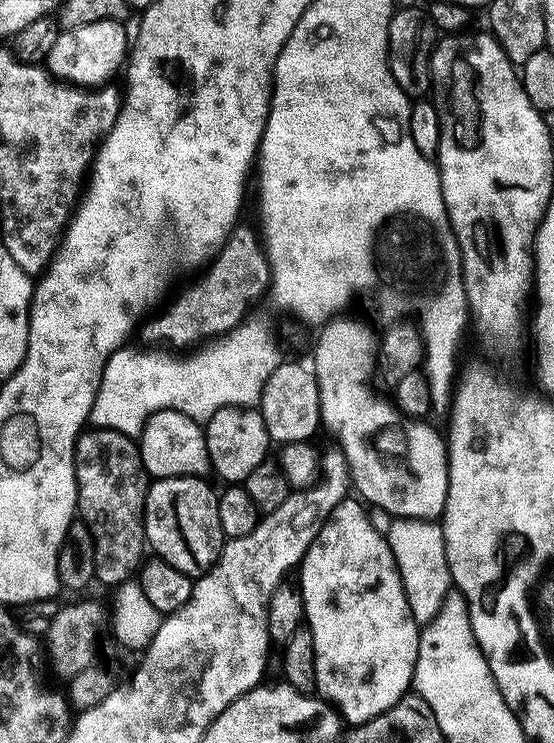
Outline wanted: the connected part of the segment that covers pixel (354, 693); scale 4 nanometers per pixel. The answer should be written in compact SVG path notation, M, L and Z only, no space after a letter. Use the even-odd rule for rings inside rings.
M345 498L341 500L338 506L334 506L334 510L326 518L322 530L318 530L314 542L308 547L303 560L298 565L299 572L300 577L298 577L298 583L300 585L300 593L304 599L306 626L312 631L312 637L314 638L316 692L327 703L331 704L349 725L365 724L366 721L372 720L376 716L381 716L383 712L390 710L390 706L397 704L409 689L413 687L414 677L416 675L416 659L418 658L418 642L420 641L420 628L417 625L416 619L412 617L412 611L406 602L402 578L396 569L396 559L388 545L387 535L374 530L374 526L370 526L368 508L359 499Z

